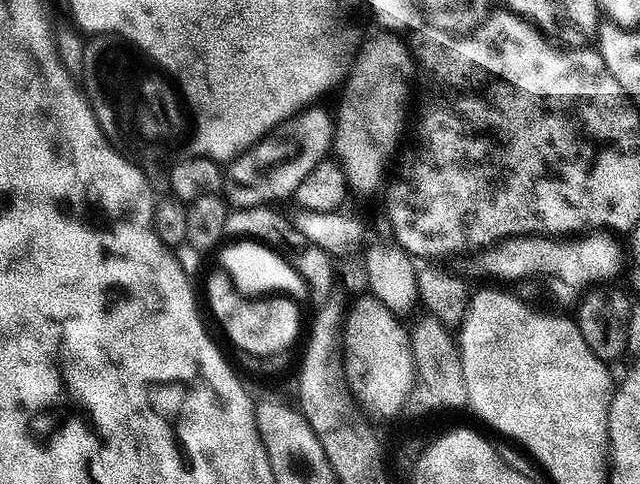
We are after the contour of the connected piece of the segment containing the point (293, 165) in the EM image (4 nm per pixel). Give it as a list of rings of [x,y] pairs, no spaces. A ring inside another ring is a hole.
[[[320,104],[299,110],[293,118],[274,127],[265,138],[227,163],[226,178],[231,183],[226,190],[227,201],[239,208],[276,204],[279,203],[279,198],[291,199],[298,184],[302,184],[302,180],[306,180],[306,176],[314,172],[314,168],[323,158],[329,157],[335,134],[333,115],[328,115]],[[232,182],[236,186],[232,186]]]

